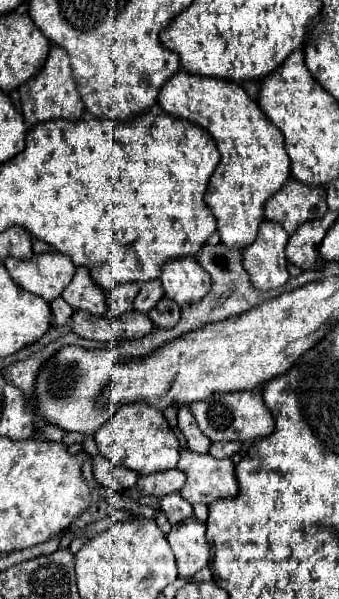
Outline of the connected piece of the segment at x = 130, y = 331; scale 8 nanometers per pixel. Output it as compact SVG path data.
M76 310L70 326L72 326L72 332L76 332L80 338L96 340L96 342L142 338L154 330L154 324L148 318L148 314L140 314L136 310L124 314L124 318L118 318L118 320L96 318L84 310Z

